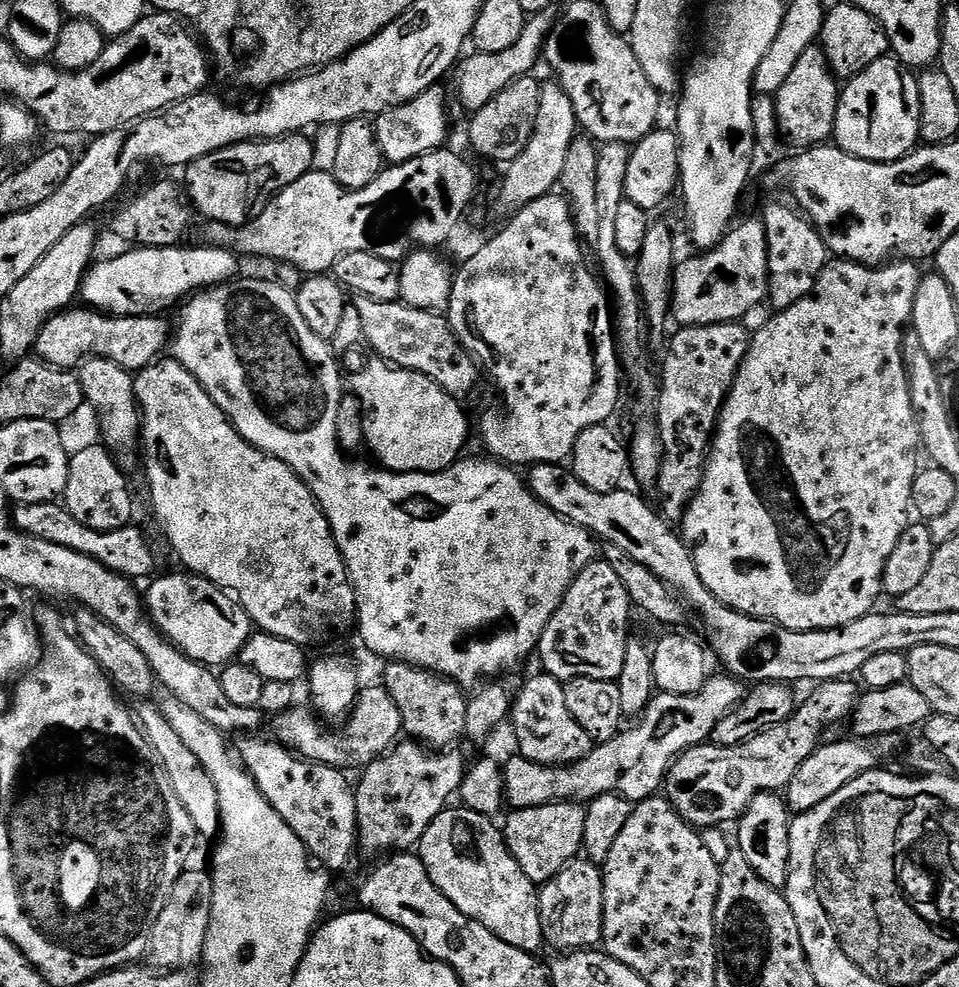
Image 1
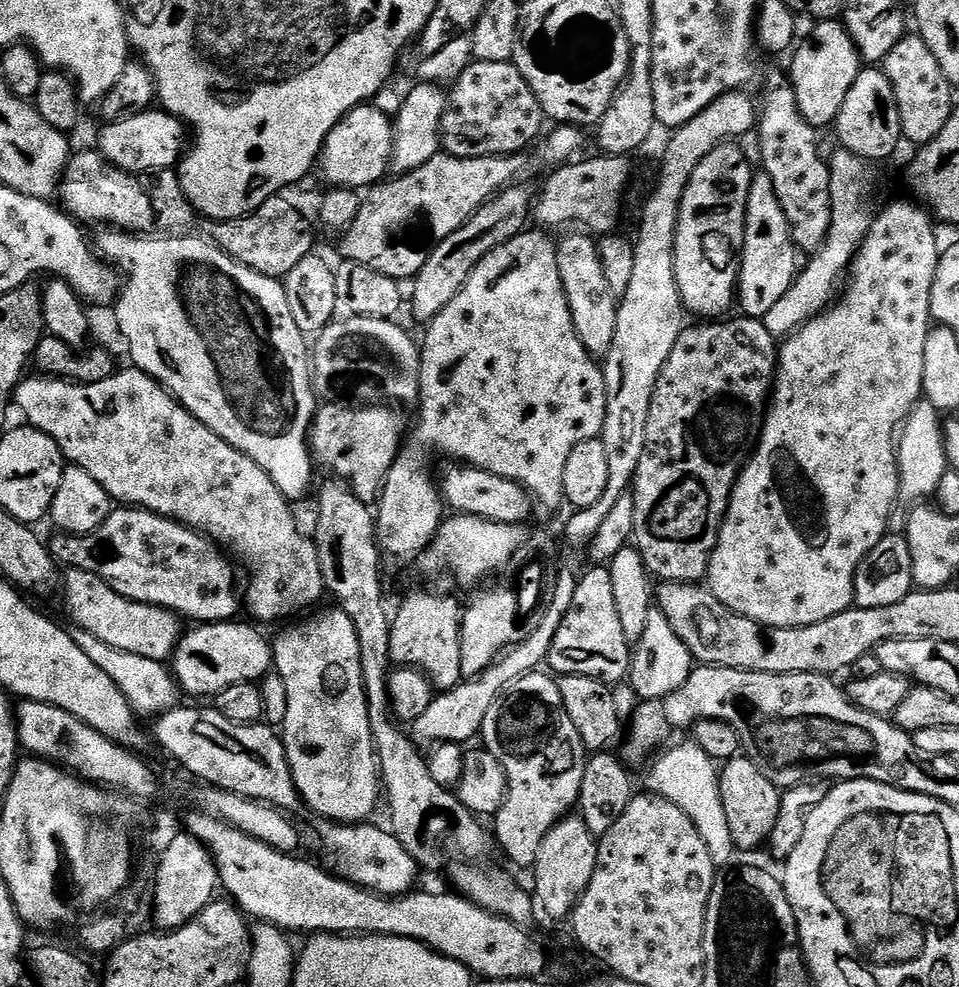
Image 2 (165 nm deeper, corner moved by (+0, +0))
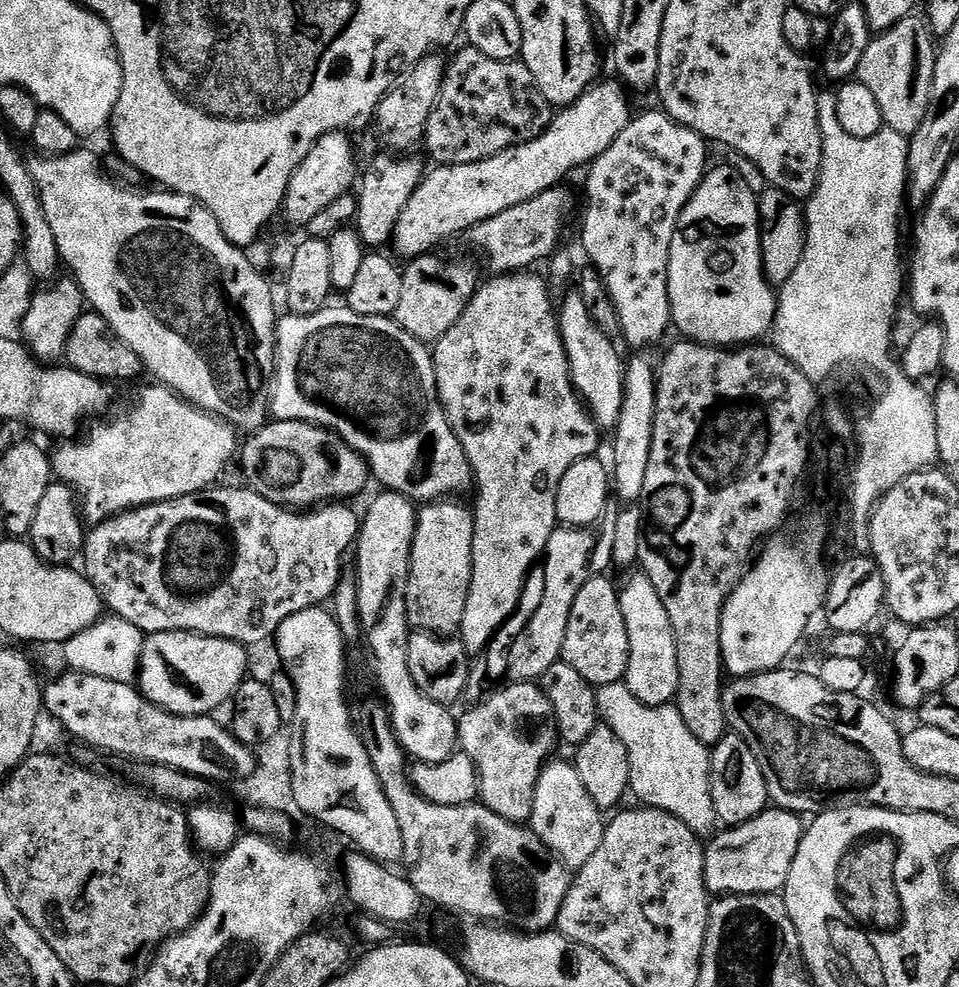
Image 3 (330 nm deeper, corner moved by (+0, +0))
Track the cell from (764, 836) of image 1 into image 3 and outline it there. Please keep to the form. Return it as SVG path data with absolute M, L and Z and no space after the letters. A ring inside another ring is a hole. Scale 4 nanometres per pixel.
M729 734L716 743L710 755L710 794L714 798L717 821L724 826L735 826L750 822L758 814L762 814L769 807L770 797L762 766L758 758L754 758L754 750L746 746L742 737Z

